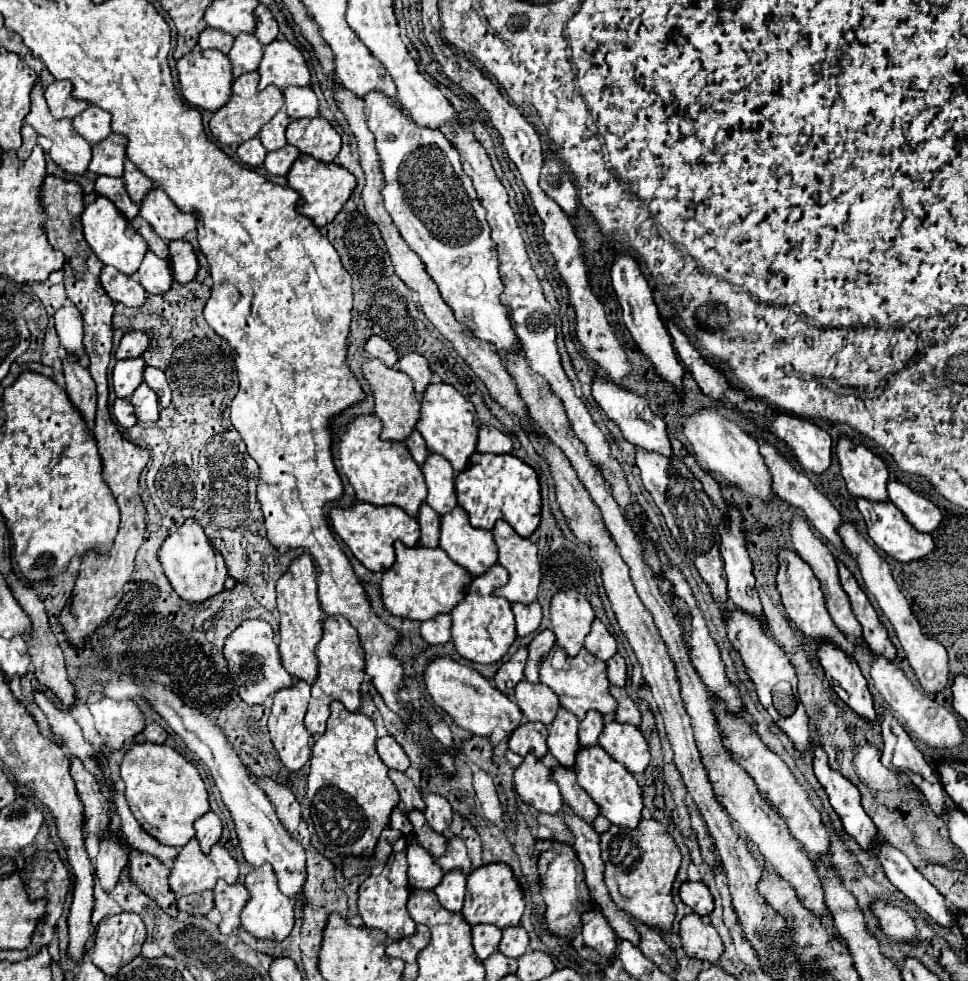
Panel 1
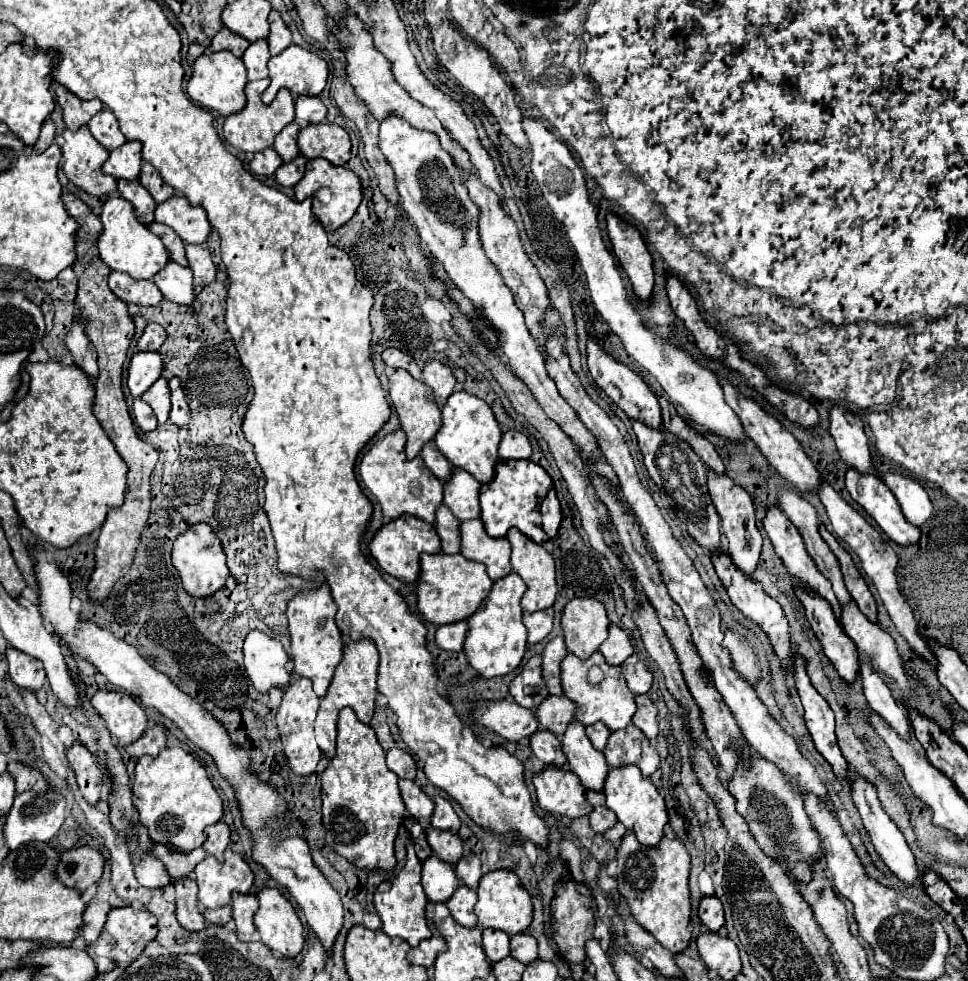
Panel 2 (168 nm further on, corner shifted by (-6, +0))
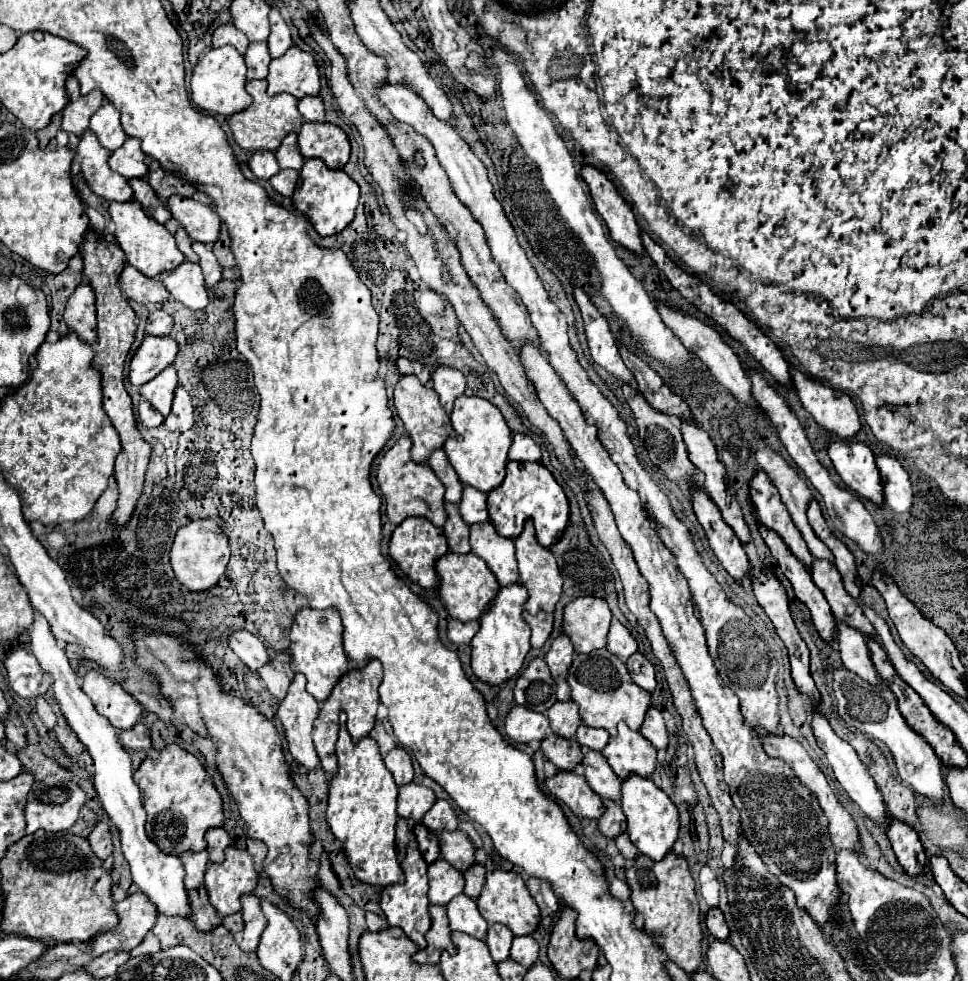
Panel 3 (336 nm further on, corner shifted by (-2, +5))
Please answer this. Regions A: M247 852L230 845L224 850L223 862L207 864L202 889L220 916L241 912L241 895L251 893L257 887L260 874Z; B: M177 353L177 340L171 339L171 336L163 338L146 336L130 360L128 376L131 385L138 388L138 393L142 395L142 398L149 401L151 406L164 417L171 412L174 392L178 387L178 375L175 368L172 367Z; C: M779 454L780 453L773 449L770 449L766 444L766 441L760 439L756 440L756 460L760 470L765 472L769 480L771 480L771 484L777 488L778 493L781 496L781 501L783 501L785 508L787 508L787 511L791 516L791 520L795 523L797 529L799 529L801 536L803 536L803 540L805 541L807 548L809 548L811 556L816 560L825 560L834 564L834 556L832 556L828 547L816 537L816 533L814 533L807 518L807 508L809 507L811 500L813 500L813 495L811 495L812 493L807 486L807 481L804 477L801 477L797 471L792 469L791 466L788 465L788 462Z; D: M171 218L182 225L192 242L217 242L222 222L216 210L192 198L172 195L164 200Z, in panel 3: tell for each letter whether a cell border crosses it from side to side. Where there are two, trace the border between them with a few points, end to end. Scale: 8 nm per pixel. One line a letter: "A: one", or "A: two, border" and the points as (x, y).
A: one
B: two, border (171, 365), (169, 364), (138, 388)
C: one
D: one

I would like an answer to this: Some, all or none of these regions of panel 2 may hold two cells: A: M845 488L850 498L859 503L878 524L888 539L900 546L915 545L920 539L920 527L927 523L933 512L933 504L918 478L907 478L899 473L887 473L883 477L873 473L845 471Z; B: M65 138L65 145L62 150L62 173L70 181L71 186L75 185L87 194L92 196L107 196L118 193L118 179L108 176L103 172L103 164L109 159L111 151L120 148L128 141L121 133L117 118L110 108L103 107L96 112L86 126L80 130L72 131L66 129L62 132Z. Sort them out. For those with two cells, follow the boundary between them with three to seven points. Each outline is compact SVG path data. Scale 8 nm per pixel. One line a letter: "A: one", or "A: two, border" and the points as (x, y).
A: two, border (882, 477), (882, 482), (894, 496), (902, 515), (913, 525), (919, 527)
B: two, border (86, 124), (90, 133), (109, 153)

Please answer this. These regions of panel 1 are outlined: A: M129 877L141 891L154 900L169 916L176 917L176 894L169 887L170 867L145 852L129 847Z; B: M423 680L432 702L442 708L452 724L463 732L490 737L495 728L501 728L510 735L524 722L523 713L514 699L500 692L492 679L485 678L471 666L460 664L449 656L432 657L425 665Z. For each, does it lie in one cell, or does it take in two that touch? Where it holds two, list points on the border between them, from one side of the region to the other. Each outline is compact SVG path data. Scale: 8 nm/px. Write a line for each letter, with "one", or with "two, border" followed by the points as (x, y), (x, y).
A: one
B: one

